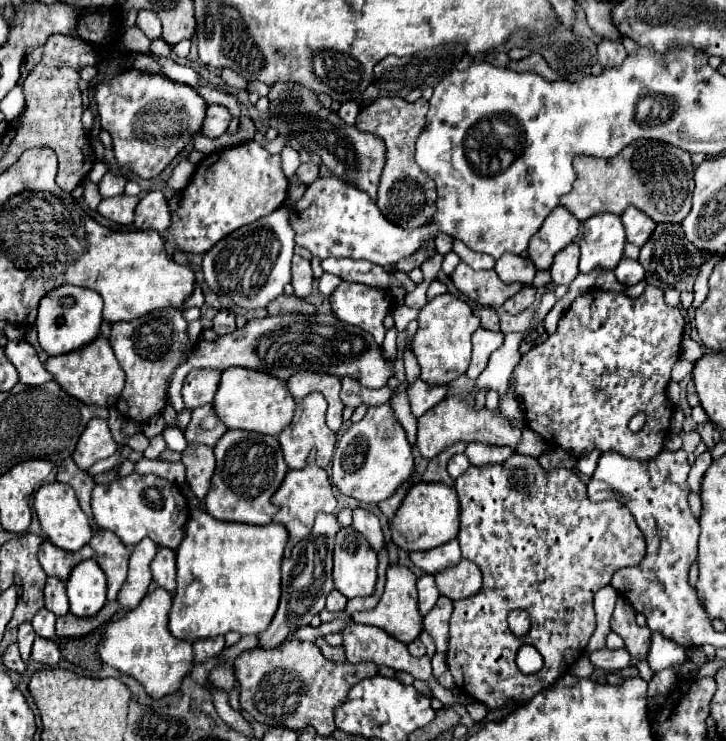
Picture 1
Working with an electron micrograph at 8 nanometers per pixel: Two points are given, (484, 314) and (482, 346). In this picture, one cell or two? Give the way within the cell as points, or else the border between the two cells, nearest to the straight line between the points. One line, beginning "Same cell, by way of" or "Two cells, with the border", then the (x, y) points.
Two cells, with the border (480, 326), (483, 329), (488, 329), (489, 331), (500, 332)

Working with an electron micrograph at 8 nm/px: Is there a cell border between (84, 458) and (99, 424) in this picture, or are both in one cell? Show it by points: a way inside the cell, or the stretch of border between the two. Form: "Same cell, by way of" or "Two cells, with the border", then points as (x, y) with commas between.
Same cell, by way of (86, 457), (89, 437)

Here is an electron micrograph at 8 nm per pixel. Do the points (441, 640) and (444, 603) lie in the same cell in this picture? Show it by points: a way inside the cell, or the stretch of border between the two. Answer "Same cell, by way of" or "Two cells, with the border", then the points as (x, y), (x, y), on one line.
Same cell, by way of (435, 623), (443, 611)

